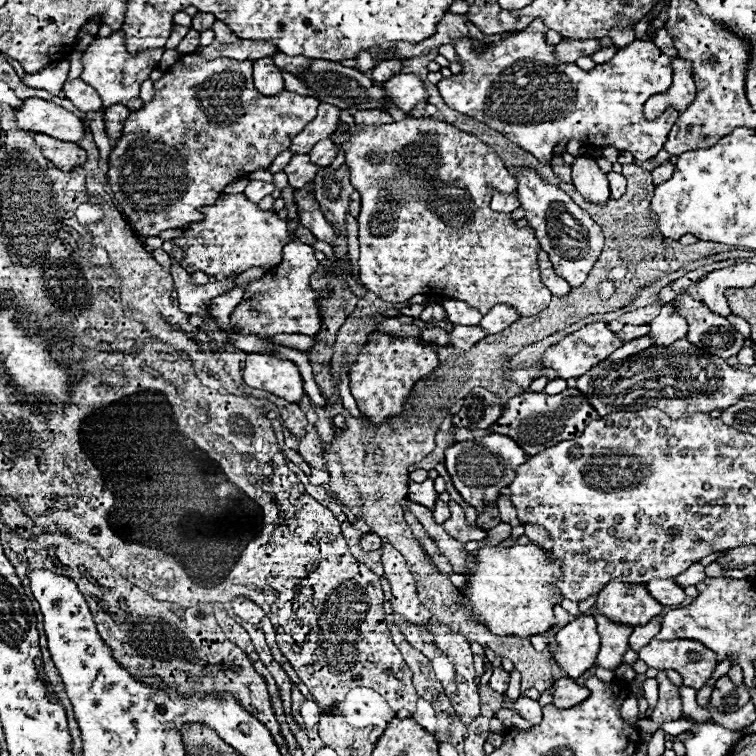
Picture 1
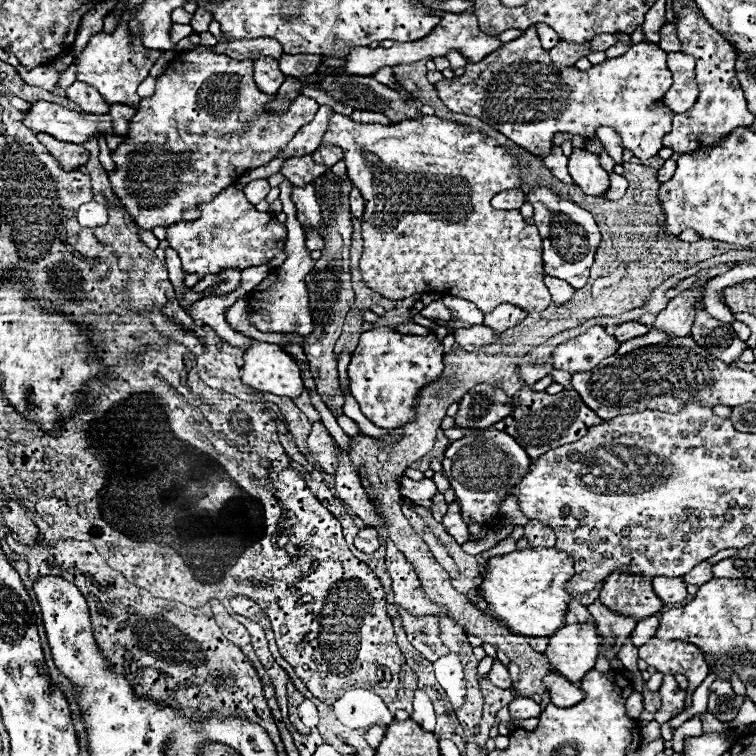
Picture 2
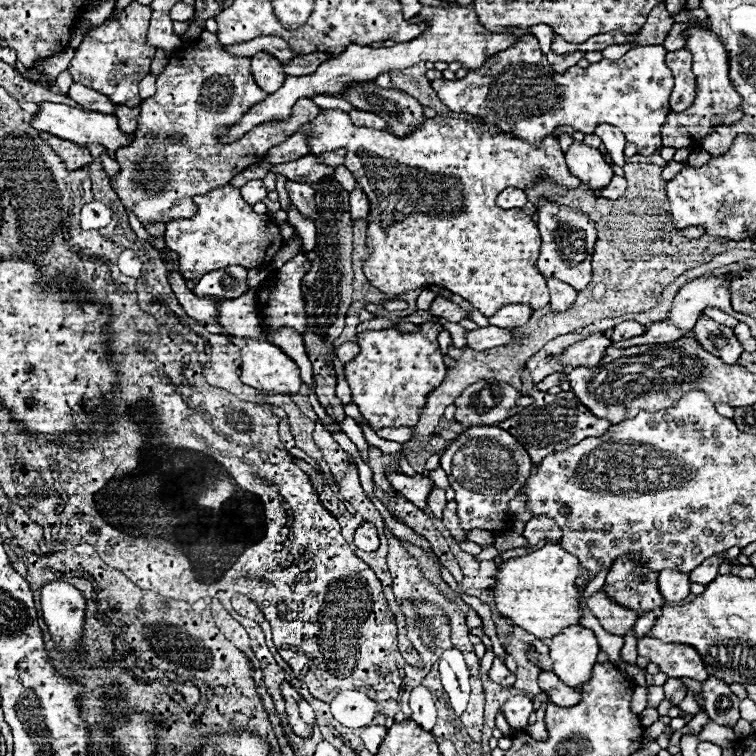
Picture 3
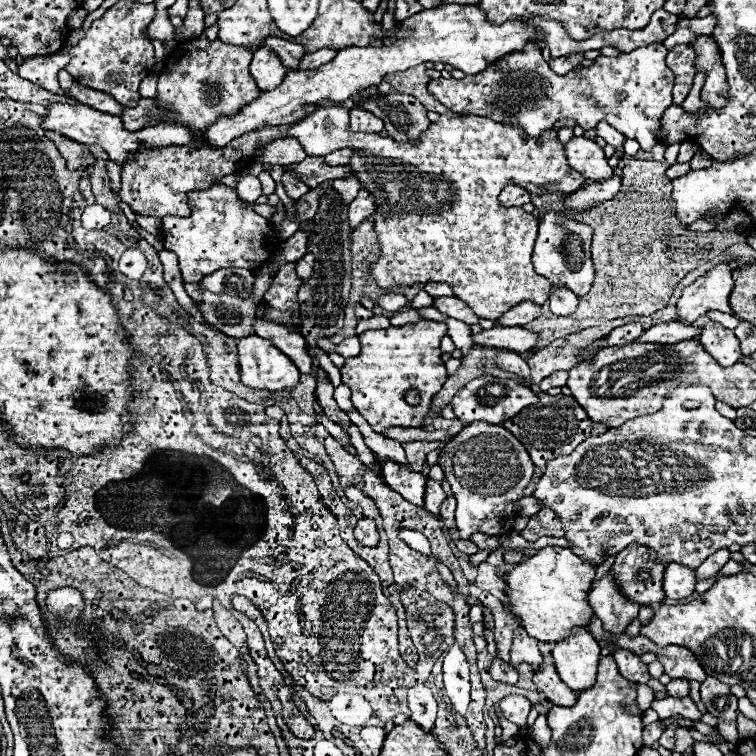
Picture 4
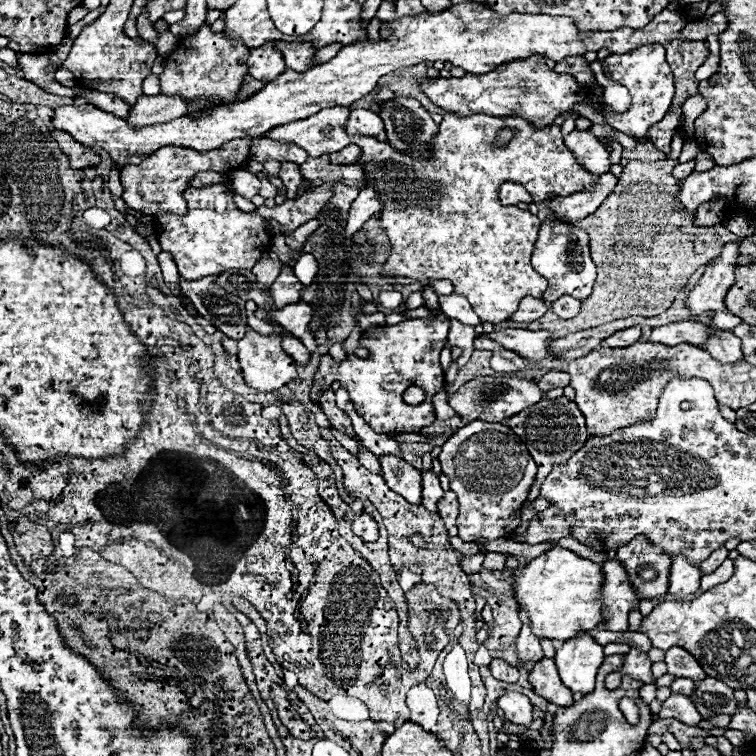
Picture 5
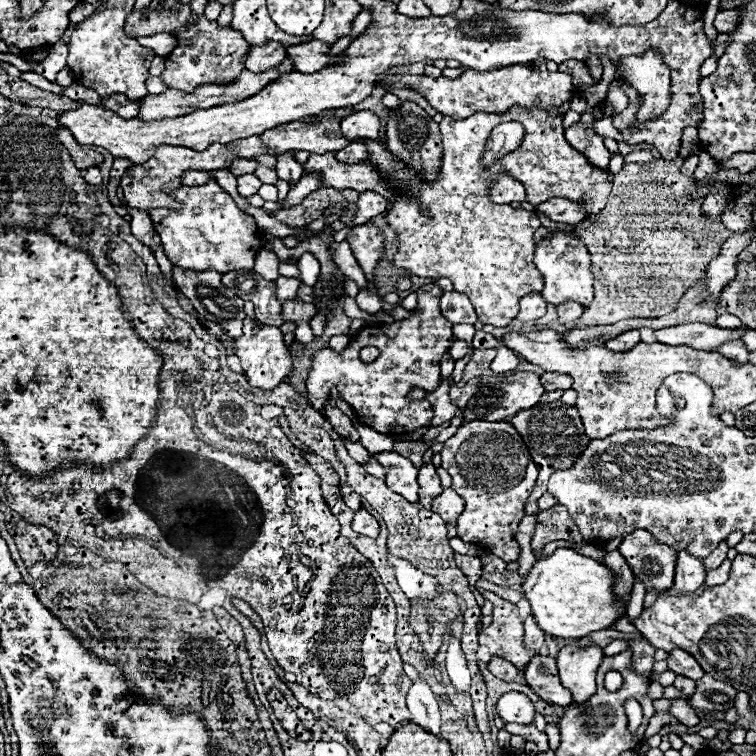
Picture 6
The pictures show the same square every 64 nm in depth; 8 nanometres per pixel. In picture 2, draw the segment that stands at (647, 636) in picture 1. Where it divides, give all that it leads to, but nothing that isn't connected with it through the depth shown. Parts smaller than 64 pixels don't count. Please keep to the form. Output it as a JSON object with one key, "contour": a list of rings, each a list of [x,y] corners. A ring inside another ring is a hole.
{"contour":[[[650,616],[650,618],[646,618],[646,620],[640,620],[640,622],[636,624],[632,636],[630,636],[632,644],[640,648],[644,642],[648,642],[648,638],[652,638],[652,636],[656,634],[656,630],[658,630],[658,622],[660,622],[658,616]]]}

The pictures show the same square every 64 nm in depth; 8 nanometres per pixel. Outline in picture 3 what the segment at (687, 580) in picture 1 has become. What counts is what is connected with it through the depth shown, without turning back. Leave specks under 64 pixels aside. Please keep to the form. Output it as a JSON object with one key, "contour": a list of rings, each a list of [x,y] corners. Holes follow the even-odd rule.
{"contour":[[[720,554],[704,560],[696,570],[690,572],[690,582],[696,582],[696,584],[708,584],[708,582],[712,582],[712,578],[718,576],[718,566],[722,564],[722,560],[724,558]]]}

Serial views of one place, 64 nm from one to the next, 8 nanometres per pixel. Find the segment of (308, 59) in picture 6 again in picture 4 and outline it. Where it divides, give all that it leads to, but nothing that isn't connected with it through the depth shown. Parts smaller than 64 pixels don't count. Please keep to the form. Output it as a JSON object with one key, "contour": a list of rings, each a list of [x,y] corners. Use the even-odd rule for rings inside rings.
{"contour":[[[264,38],[264,42],[260,42],[258,46],[252,46],[248,50],[254,52],[260,46],[268,46],[274,54],[278,54],[282,64],[290,70],[294,70],[300,64],[300,58],[304,56],[304,48],[300,44],[294,44],[294,42],[288,42],[288,40],[282,40],[282,38]]]}

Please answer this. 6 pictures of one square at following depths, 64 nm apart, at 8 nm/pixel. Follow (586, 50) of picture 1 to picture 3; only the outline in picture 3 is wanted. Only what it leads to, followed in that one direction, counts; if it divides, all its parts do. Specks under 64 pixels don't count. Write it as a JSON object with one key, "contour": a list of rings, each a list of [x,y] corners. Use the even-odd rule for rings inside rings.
{"contour":[[[548,52],[546,54],[548,56],[548,62],[550,62],[550,66],[556,70],[556,72],[564,72],[566,68],[570,68],[570,66],[576,66],[576,62],[584,56],[584,54],[580,54],[580,52],[576,52],[576,54],[554,54],[554,52]]]}

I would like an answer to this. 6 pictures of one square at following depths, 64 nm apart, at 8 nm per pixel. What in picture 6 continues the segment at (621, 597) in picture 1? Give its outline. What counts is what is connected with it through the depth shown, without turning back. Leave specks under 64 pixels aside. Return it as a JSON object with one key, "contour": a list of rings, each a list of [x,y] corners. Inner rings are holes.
{"contour":[[[636,530],[624,538],[618,550],[628,566],[632,566],[634,576],[644,582],[646,590],[664,592],[672,588],[676,550],[656,542],[656,538],[644,530]]]}

